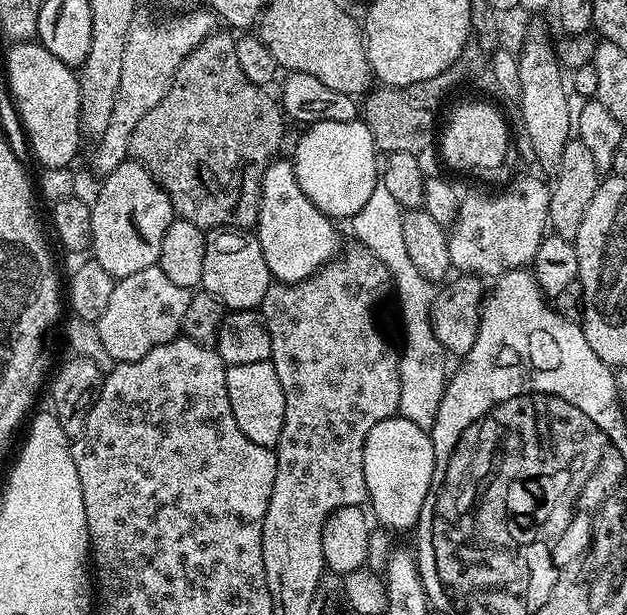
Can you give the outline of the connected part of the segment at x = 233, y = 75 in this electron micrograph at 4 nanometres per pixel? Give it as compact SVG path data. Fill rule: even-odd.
M214 31L210 34L187 55L183 65L179 65L163 101L159 101L159 105L155 105L155 109L151 109L151 113L145 114L139 121L139 125L135 125L135 133L131 133L131 141L129 142L129 155L136 162L143 164L153 174L153 180L168 193L176 218L191 221L191 225L202 229L253 229L257 225L257 214L261 204L261 182L270 163L278 158L280 151L277 150L280 149L281 142L285 139L287 116L282 110L280 102L274 96L272 99L266 88L247 81L243 68L239 66L239 57L236 56L236 38L231 37L230 32L222 32Z

